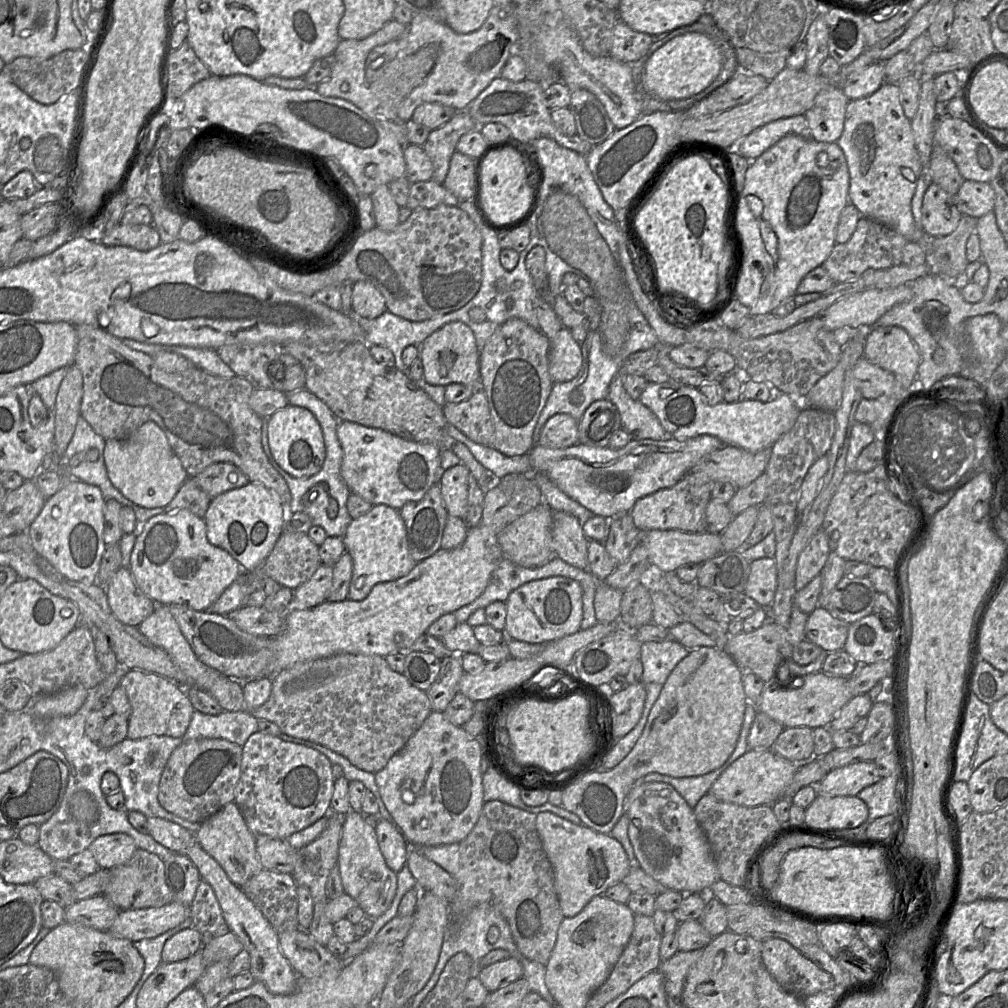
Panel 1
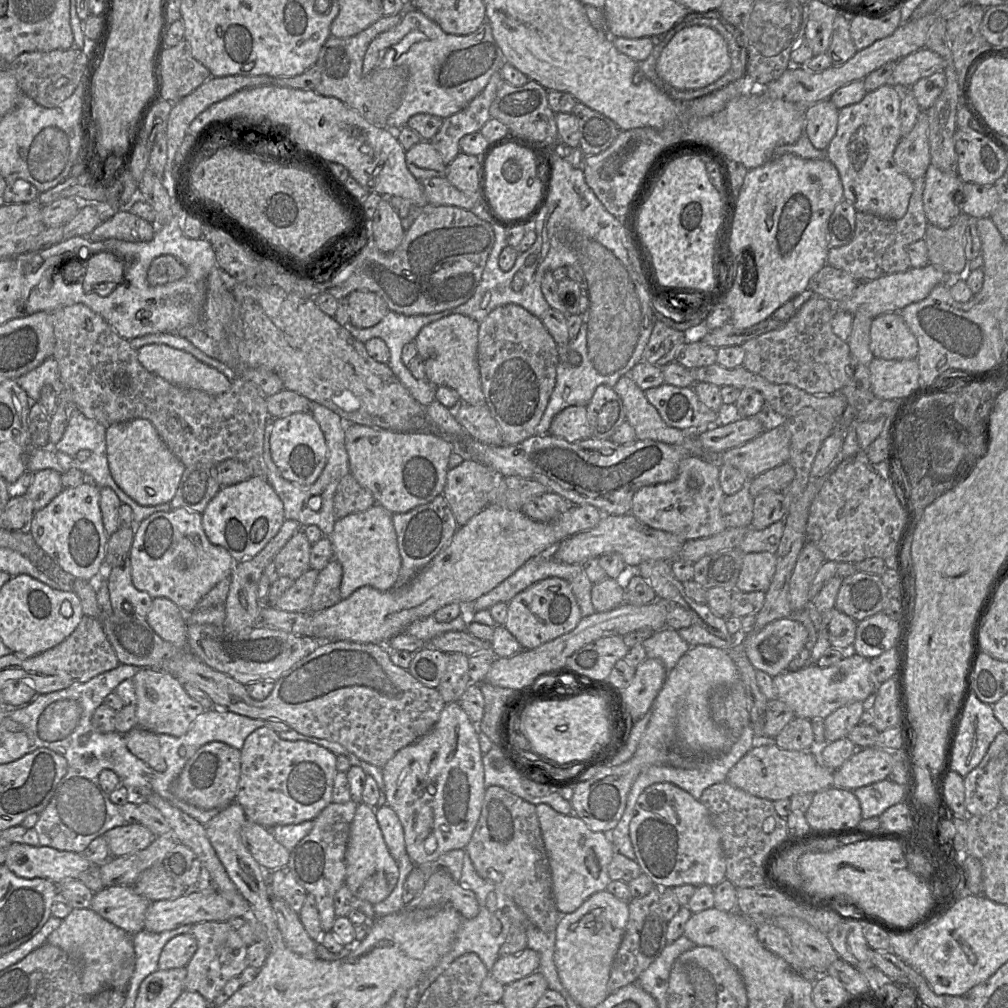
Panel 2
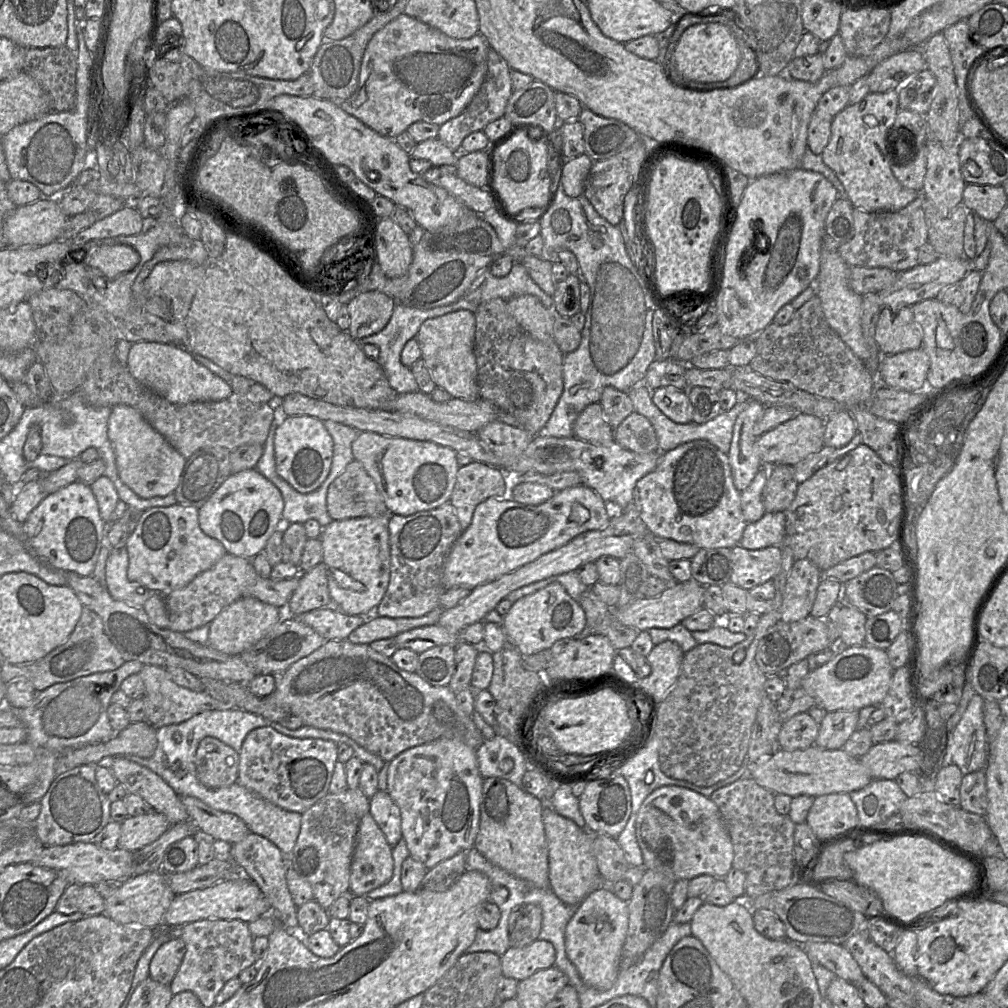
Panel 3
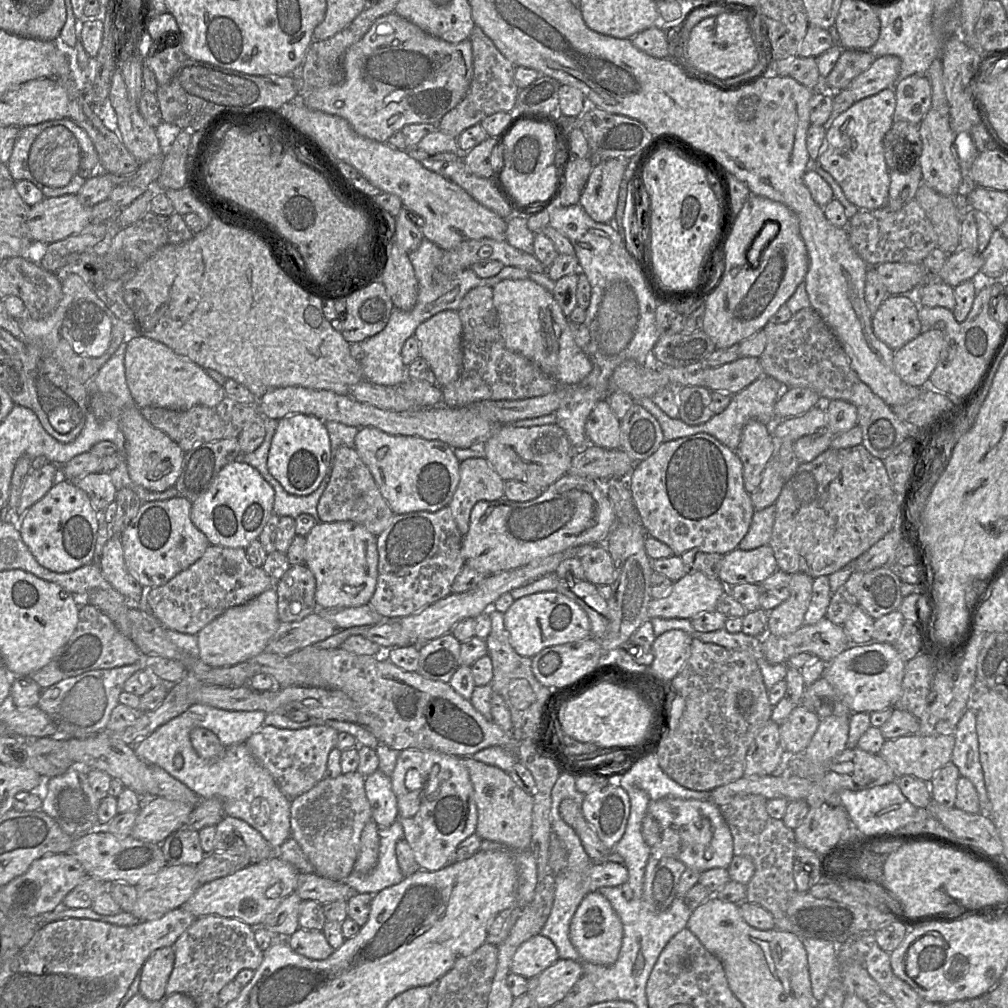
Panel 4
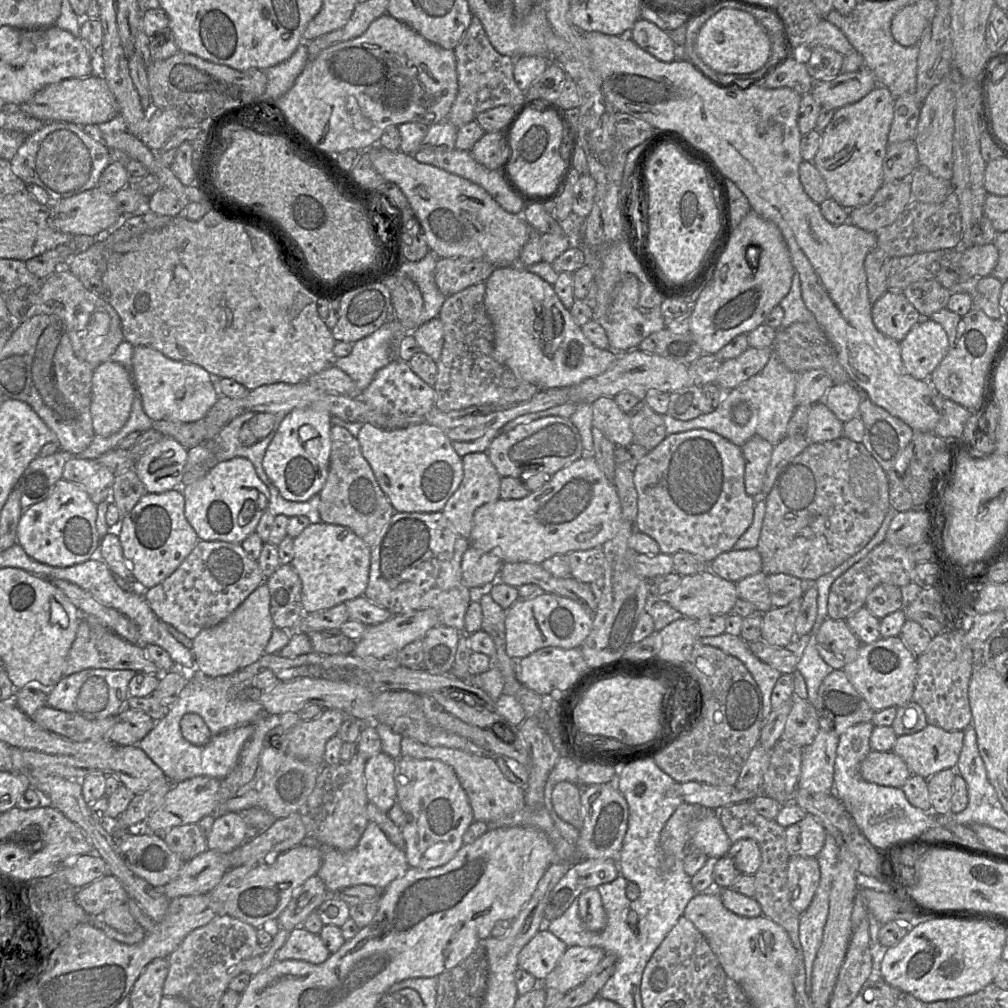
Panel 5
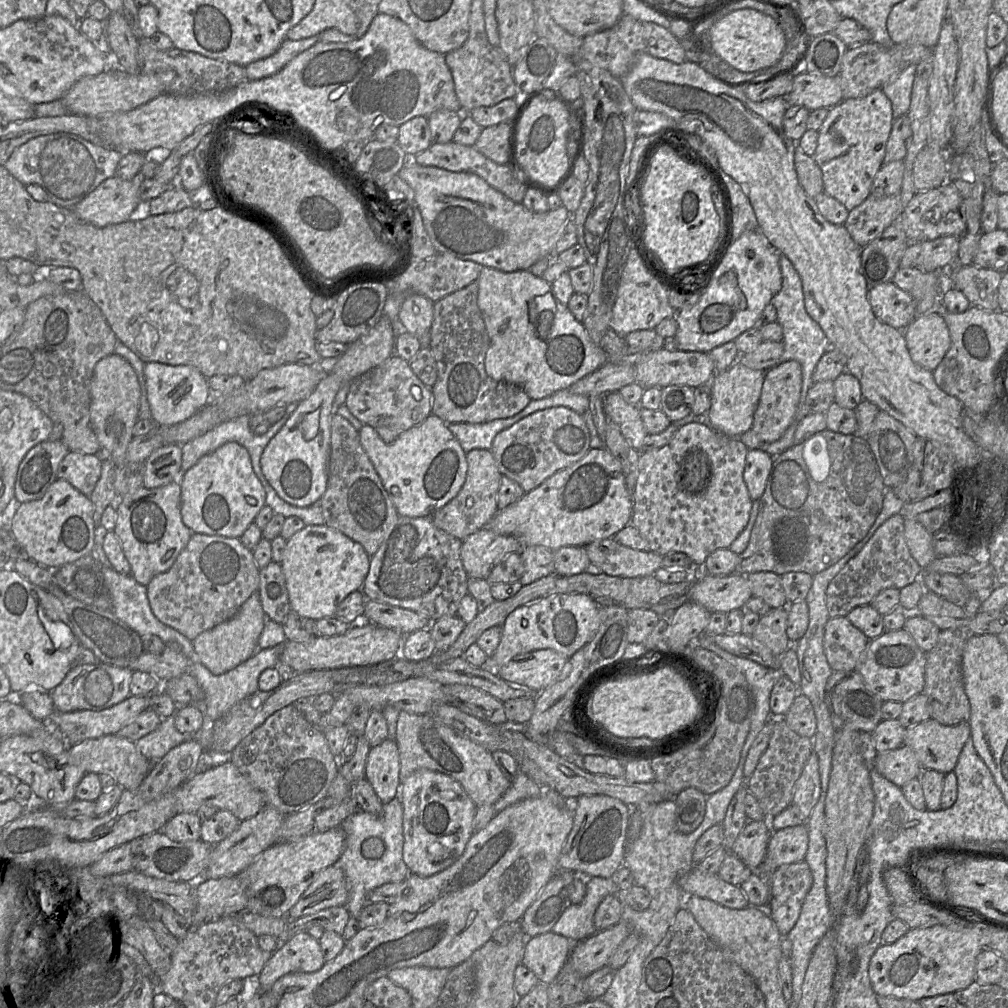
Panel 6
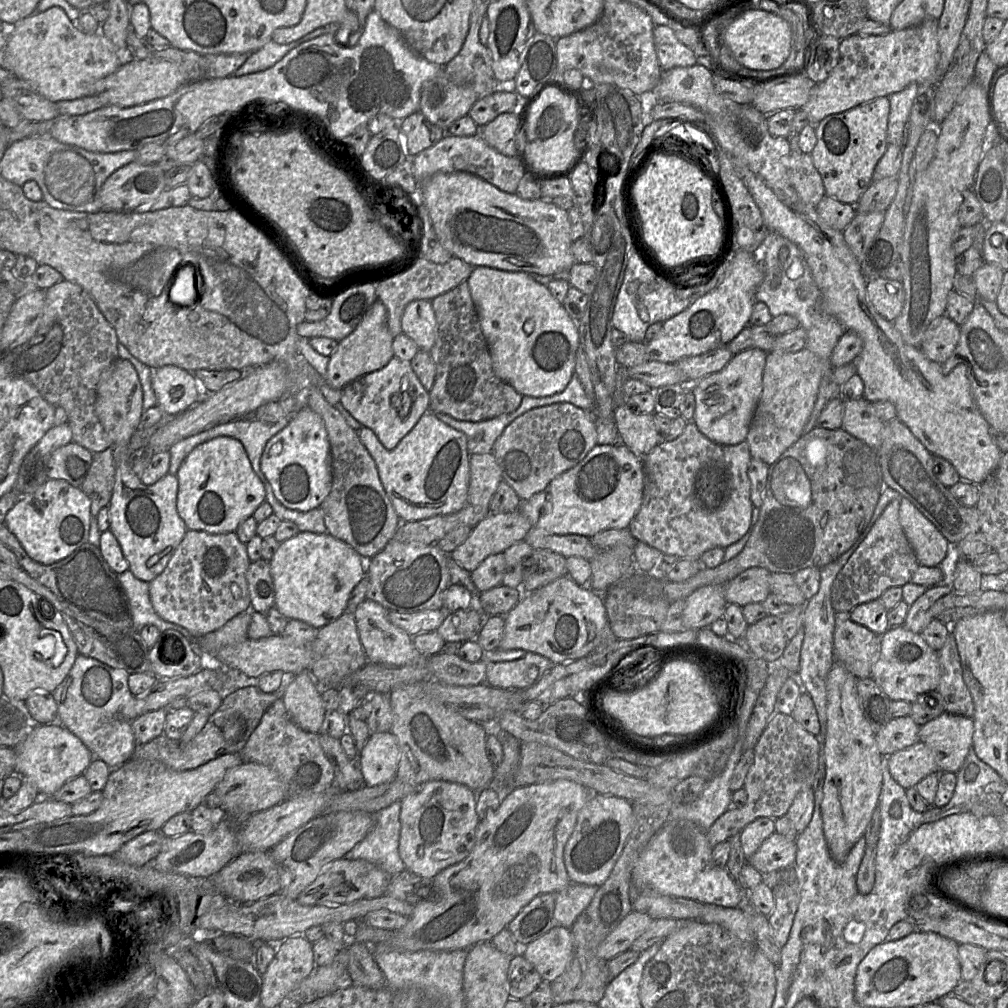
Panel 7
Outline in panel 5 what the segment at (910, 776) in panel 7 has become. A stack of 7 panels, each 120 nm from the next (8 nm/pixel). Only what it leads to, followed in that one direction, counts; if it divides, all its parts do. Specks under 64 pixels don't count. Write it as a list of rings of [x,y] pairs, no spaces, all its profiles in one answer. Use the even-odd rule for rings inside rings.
[[[871,750],[859,767],[861,777],[871,783],[901,788],[912,775],[906,762],[893,751]]]

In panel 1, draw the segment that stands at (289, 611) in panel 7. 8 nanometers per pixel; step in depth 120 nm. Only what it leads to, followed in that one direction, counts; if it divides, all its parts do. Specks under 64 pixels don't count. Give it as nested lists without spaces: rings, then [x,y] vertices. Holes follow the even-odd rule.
[[[385,504],[373,505],[368,512],[352,519],[342,540],[353,560],[349,600],[364,600],[374,585],[406,576],[417,564],[409,552],[406,526],[399,510]]]

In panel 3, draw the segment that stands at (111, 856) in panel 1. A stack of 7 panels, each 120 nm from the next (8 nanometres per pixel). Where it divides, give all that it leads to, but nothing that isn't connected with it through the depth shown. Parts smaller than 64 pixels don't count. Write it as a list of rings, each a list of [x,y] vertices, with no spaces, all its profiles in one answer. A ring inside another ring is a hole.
[[[161,813],[130,816],[121,823],[118,847],[135,852],[160,838],[170,827],[170,821]]]

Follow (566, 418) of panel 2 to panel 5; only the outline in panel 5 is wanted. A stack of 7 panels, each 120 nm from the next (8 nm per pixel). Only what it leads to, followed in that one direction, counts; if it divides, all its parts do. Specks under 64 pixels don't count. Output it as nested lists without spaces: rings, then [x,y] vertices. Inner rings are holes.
[[[600,397],[591,403],[592,426],[598,428],[615,446],[633,443],[630,419],[613,397]]]

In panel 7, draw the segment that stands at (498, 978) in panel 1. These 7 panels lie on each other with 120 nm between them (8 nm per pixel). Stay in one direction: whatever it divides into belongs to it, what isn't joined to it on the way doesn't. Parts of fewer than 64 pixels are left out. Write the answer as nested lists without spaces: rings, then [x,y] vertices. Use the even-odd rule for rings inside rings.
[[[554,926],[538,939],[518,948],[515,955],[523,955],[543,981],[551,983],[566,970],[571,954],[571,929]]]

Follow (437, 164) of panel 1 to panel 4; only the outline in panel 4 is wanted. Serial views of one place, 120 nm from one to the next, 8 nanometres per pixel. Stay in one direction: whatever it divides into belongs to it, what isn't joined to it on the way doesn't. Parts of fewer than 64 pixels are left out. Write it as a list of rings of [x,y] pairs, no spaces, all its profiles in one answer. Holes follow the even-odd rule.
[[[474,26],[469,40],[473,56],[473,76],[469,89],[465,97],[437,124],[438,129],[455,138],[467,128],[480,124],[491,114],[500,111],[512,113],[520,90],[514,81],[515,66],[497,49],[479,26]]]

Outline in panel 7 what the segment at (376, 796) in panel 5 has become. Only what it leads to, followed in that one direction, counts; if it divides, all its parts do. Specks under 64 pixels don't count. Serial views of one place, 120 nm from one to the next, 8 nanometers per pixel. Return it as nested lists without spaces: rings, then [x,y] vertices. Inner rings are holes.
[[[391,731],[371,734],[358,757],[366,786],[395,780],[399,760],[400,748]]]

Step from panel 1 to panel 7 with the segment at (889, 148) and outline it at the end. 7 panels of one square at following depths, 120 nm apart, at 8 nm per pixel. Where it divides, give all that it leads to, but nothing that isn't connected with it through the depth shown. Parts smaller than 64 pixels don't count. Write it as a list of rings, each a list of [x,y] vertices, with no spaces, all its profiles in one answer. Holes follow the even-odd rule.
[[[882,96],[845,112],[829,115],[814,125],[816,145],[810,155],[827,196],[841,203],[857,204],[873,181],[875,166],[886,151],[889,113],[889,98]]]

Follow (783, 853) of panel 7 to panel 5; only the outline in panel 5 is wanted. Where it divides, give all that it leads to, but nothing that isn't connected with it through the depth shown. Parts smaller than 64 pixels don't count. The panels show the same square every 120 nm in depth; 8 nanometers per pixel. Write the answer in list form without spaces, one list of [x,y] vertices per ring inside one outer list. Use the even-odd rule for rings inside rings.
[[[811,814],[785,830],[786,849],[790,857],[816,857],[821,851],[827,832]]]

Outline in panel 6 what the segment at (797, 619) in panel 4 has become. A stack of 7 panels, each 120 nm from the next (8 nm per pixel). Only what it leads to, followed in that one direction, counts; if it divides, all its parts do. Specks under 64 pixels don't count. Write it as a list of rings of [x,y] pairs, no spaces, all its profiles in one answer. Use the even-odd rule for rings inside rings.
[[[788,607],[771,609],[762,616],[751,636],[769,648],[773,654],[782,656],[790,647],[786,633]]]

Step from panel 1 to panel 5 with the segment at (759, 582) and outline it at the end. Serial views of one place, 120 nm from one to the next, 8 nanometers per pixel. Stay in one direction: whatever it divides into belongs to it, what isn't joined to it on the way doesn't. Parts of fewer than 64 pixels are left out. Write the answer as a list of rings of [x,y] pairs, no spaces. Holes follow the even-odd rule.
[[[756,548],[724,552],[709,564],[710,571],[733,583],[759,573],[761,569],[762,559]]]

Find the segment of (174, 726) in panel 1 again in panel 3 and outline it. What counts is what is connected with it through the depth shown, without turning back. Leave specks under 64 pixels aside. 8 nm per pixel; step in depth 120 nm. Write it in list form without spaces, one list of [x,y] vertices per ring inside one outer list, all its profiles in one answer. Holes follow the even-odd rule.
[[[144,666],[138,675],[145,685],[145,721],[156,729],[171,724],[179,724],[203,711],[224,710],[224,705],[206,691],[196,692],[177,685],[164,668]]]

